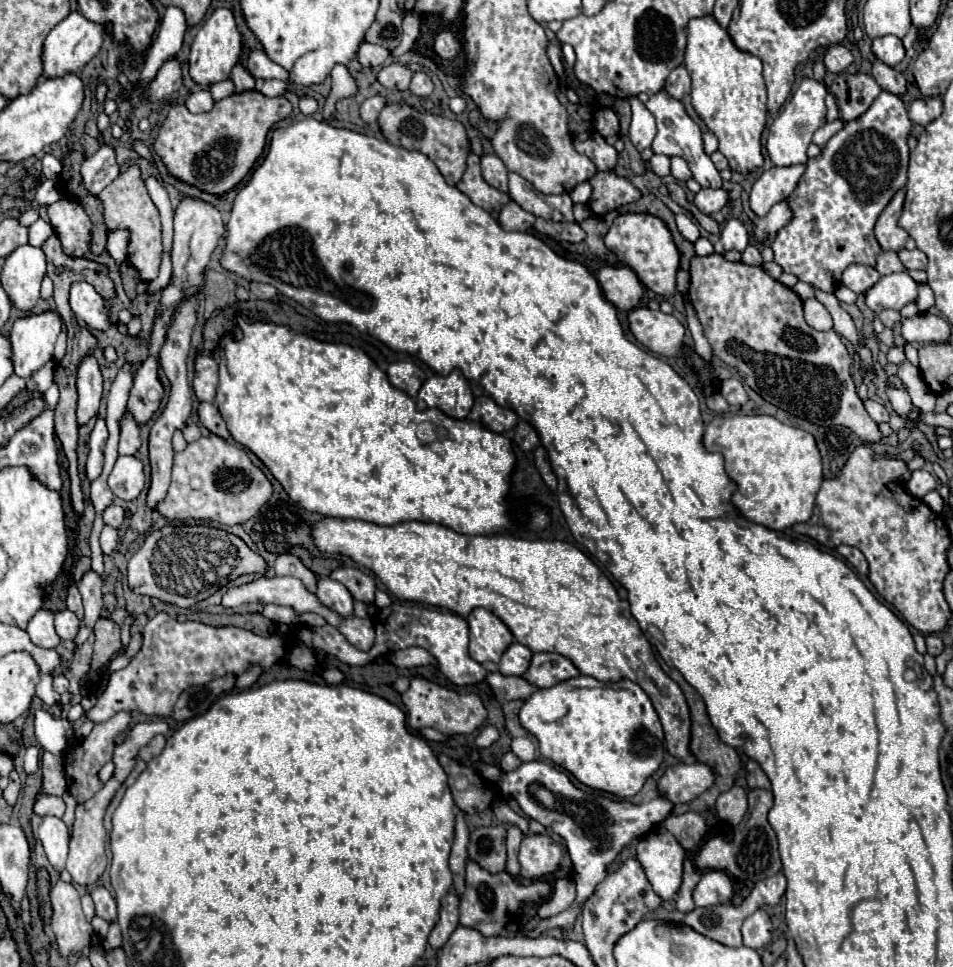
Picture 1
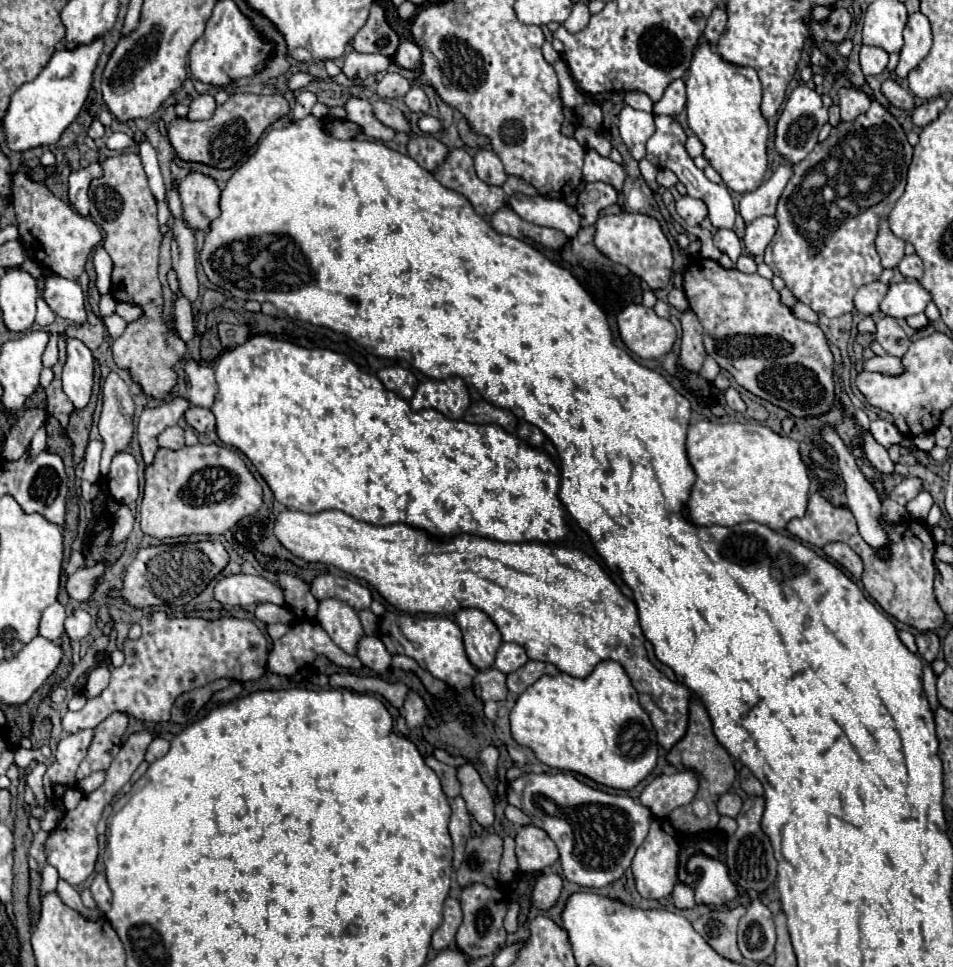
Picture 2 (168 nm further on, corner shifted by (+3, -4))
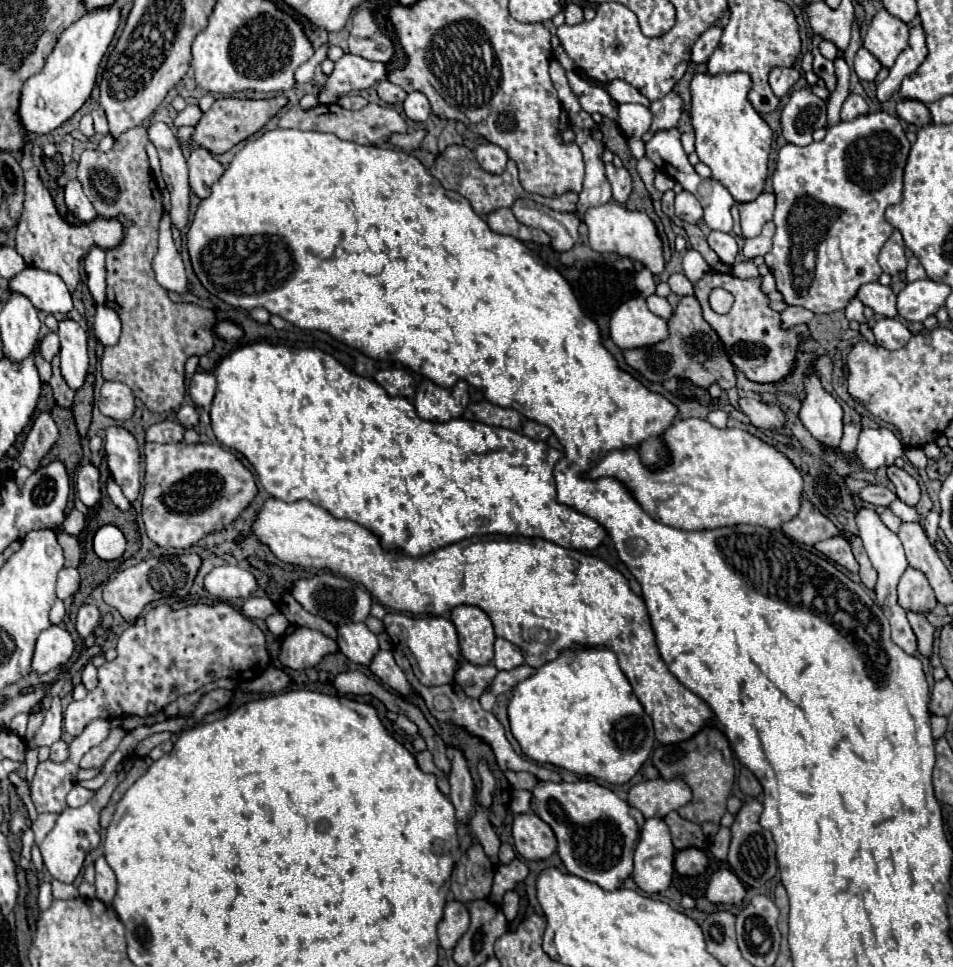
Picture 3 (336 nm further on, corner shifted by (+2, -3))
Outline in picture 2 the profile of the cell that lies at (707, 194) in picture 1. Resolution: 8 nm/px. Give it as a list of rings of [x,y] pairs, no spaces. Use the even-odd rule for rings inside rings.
[[[683,195],[683,197],[679,197],[679,201],[675,203],[675,207],[677,207],[677,213],[679,213],[679,217],[683,217],[683,221],[687,223],[687,225],[699,225],[705,217],[707,217],[707,207],[705,207],[705,203],[701,203],[699,199],[693,199],[693,197],[689,197],[689,195]]]

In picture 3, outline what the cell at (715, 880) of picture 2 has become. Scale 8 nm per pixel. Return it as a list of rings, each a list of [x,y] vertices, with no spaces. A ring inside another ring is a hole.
[[[716,870],[706,886],[706,898],[714,904],[738,905],[746,896],[746,888],[732,870]]]

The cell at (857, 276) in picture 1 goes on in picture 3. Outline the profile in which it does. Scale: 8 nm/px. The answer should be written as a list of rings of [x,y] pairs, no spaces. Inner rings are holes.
[[[872,282],[872,284],[864,284],[858,290],[858,300],[872,308],[874,314],[878,316],[886,316],[886,318],[894,318],[896,312],[896,294],[892,292],[890,286],[882,286],[880,282]]]

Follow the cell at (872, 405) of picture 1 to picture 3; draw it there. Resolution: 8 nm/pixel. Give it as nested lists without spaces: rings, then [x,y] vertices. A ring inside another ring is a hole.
[[[864,428],[858,440],[856,454],[860,456],[864,468],[874,470],[894,464],[894,460],[904,454],[904,446],[888,428]]]

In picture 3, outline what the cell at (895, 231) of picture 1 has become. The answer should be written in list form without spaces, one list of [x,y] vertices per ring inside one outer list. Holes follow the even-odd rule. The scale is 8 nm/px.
[[[898,230],[892,232],[892,236],[886,240],[886,244],[882,246],[880,258],[878,258],[880,266],[884,272],[888,274],[898,274],[902,270],[906,270],[906,254],[904,254],[904,240],[902,234]]]

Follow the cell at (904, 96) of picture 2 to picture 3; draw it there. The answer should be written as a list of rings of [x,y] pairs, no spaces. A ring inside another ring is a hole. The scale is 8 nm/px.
[[[898,100],[896,112],[902,120],[906,120],[918,128],[930,122],[930,112],[928,112],[926,104],[918,102],[918,100]]]

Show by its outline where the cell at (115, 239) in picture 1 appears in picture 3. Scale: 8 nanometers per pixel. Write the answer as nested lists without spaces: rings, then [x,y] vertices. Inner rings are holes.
[[[92,248],[84,260],[84,268],[88,274],[88,288],[96,304],[104,304],[106,300],[106,268],[104,268],[104,250]]]

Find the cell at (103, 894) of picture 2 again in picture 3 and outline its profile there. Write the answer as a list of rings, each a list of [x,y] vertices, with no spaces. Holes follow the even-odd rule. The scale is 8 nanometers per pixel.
[[[102,856],[96,860],[96,884],[94,886],[96,886],[96,898],[102,900],[106,906],[110,906],[116,896],[116,876]]]

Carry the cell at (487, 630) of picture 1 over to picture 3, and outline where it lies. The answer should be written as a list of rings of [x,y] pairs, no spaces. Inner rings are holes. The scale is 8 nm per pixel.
[[[456,606],[452,622],[458,630],[462,658],[472,664],[492,662],[496,636],[488,614],[476,606]]]

